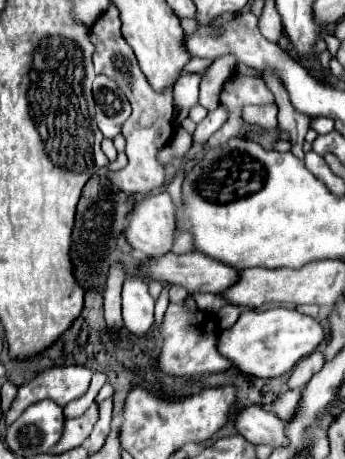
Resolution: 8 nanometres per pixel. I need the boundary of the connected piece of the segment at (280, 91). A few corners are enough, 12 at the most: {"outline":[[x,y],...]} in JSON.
{"outline":[[268,71],[264,81],[278,105],[278,127],[290,135],[290,153],[304,159],[310,119],[290,107],[288,93]]}

